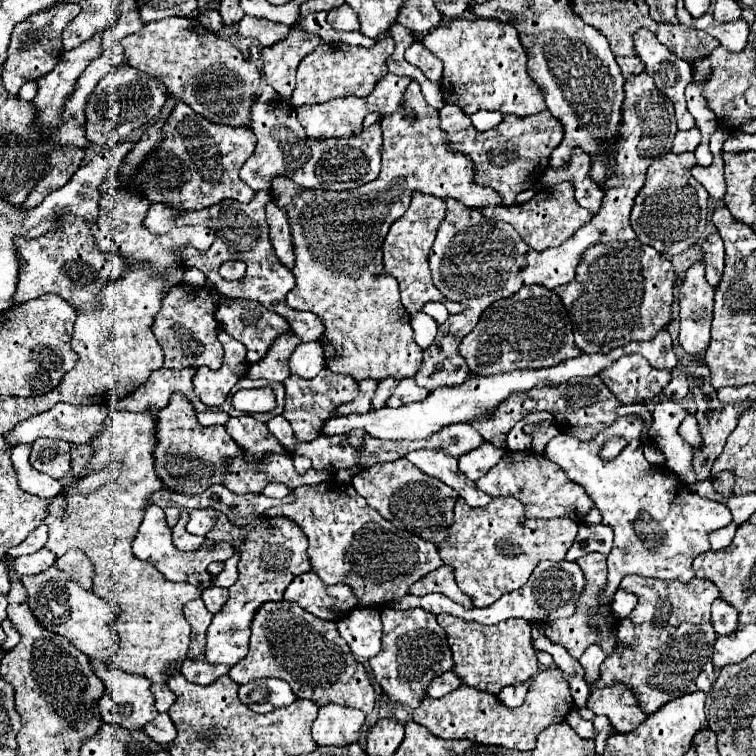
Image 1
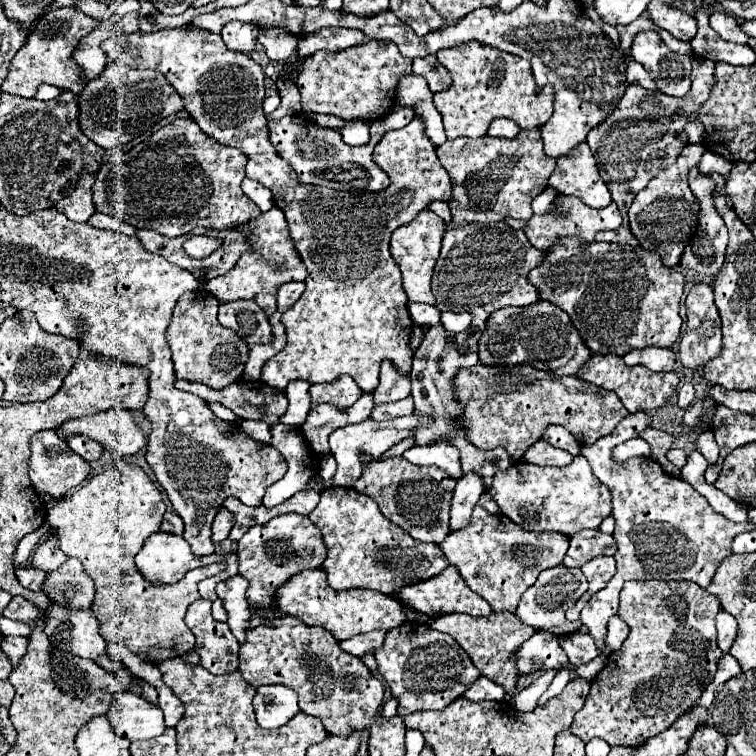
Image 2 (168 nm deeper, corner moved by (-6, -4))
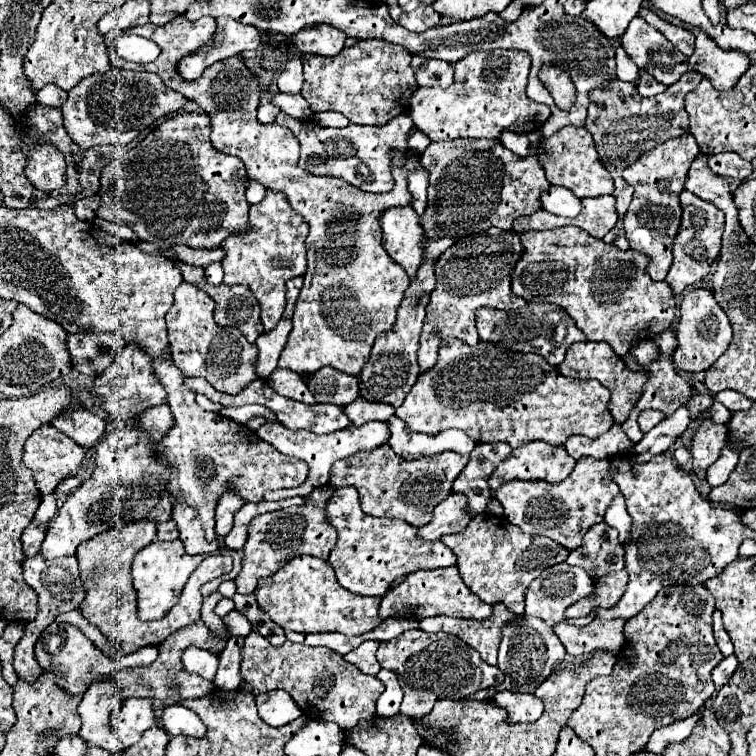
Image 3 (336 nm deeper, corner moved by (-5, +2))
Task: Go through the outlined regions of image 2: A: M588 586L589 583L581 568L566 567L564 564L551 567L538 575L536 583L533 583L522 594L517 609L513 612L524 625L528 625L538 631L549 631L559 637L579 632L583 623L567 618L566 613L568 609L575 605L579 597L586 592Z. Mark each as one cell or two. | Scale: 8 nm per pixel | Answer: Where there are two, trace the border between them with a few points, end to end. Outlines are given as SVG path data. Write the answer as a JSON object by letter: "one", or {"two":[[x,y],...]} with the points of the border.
{"A":"one"}

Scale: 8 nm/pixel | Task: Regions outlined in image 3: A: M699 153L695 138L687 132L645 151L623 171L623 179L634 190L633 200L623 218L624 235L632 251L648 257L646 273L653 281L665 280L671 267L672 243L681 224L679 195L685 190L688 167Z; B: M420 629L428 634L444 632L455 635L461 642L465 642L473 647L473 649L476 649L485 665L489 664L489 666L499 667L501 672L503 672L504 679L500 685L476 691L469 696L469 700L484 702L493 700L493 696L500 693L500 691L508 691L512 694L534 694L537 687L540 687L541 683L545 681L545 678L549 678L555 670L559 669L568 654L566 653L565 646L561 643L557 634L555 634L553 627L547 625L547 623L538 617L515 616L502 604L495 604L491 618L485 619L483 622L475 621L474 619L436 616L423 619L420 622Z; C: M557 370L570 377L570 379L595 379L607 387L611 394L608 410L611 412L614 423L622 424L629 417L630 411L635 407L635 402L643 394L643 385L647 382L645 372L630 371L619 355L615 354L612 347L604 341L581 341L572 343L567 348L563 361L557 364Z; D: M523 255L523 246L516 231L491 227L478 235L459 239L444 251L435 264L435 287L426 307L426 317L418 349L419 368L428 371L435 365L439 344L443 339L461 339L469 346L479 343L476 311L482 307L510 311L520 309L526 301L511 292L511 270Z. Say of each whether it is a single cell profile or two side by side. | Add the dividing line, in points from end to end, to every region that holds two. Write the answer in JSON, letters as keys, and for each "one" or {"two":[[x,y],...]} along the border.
{"A":"one","B":{"two":[[515,618],[510,619],[499,632],[496,665]]},"C":"one","D":"one"}

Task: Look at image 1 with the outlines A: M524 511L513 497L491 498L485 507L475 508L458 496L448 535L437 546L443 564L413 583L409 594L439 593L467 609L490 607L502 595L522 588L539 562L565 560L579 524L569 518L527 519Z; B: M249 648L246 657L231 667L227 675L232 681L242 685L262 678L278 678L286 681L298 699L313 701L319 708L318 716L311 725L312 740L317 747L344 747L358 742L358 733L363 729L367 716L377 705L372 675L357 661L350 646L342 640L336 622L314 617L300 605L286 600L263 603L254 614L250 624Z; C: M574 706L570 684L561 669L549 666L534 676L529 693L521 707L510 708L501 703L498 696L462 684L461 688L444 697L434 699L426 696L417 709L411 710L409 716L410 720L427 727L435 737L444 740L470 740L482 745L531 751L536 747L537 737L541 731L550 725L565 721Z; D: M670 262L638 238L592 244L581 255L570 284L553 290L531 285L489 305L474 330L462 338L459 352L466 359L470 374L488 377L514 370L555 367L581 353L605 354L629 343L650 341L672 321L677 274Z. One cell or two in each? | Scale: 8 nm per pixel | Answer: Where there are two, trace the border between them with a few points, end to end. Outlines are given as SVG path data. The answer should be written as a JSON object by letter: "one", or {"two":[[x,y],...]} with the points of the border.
{"A":{"two":[[443,564],[448,564],[454,570],[454,579],[457,585],[467,595],[473,606]]},"B":{"two":[[319,708],[322,705],[334,702],[357,708],[367,715]]},"C":"one","D":{"two":[[553,289],[571,322],[574,343],[583,352]]}}

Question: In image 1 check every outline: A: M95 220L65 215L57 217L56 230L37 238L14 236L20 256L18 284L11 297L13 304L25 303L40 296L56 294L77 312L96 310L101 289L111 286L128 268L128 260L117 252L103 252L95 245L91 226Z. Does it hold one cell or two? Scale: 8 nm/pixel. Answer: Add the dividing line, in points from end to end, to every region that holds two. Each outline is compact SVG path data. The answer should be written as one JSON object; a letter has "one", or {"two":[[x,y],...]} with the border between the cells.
{"A":"one"}

